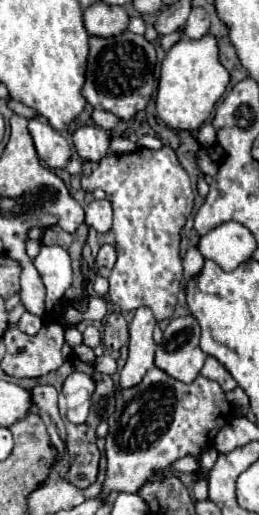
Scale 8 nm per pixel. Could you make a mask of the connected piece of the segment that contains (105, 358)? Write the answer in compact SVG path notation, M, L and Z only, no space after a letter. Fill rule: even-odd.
M101 355L101 357L95 359L95 369L97 369L99 373L113 375L113 373L117 371L117 363L115 363L115 359L109 357L109 355Z

